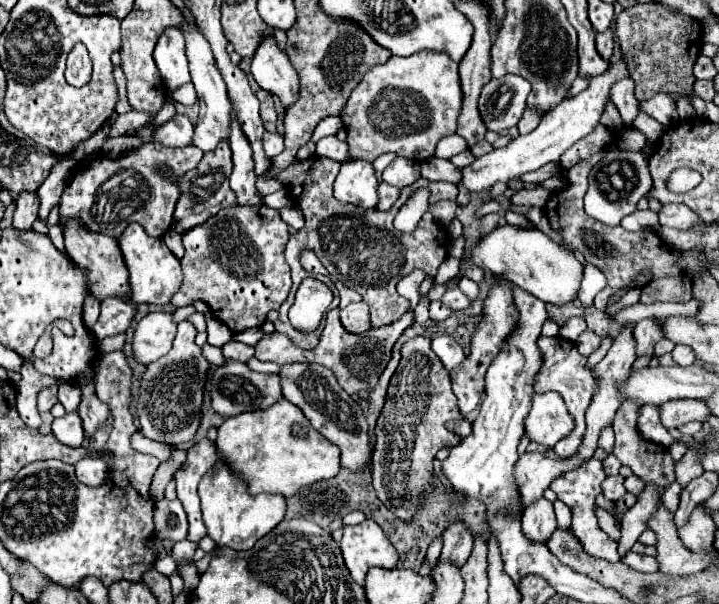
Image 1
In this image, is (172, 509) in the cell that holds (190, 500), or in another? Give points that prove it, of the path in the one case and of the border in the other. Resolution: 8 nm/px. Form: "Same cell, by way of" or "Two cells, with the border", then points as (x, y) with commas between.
Two cells, with the border (177, 499), (181, 501), (181, 504), (183, 504), (183, 508), (187, 513), (189, 523), (187, 539)

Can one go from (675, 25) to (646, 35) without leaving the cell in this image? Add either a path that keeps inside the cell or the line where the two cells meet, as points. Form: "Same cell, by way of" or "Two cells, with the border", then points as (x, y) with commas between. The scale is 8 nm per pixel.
Same cell, by way of (661, 29)

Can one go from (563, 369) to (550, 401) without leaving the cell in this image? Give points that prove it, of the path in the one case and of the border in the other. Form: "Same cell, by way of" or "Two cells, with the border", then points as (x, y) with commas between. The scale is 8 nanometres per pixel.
Two cells, with the border (534, 392), (558, 392), (563, 397), (567, 410), (574, 420), (574, 427), (572, 427), (571, 433), (561, 438), (551, 449)

